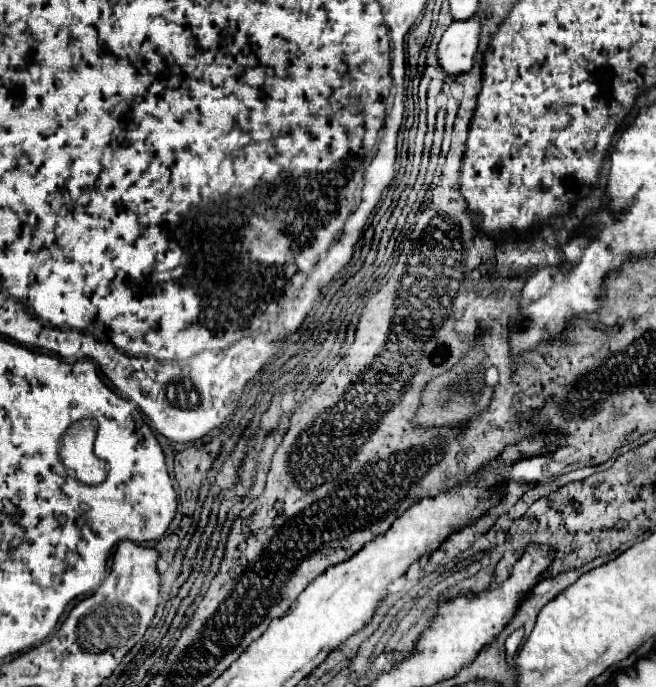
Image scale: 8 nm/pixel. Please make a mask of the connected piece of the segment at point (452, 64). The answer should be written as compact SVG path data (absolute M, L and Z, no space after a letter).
M478 14L468 18L468 22L452 22L438 44L440 66L448 74L468 72L478 52L480 34L482 34L482 24Z

